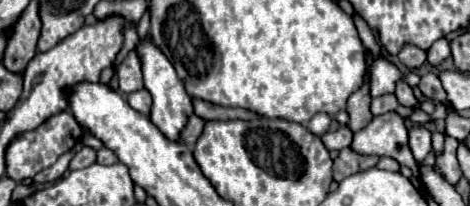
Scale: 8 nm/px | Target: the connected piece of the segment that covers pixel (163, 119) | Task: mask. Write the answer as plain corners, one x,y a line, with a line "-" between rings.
147,39
143,43
137,45
141,63
143,63
143,77
145,77
145,89
151,93
153,97
153,105
151,105
151,113
149,119
151,123
171,141
179,141
181,139
181,131
185,129
187,119
193,115
193,99
187,95
183,83
179,81
173,65
165,59
165,55

